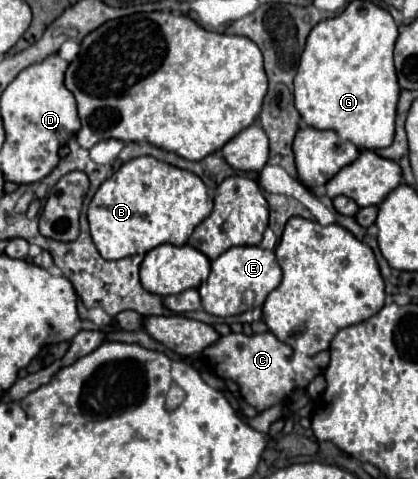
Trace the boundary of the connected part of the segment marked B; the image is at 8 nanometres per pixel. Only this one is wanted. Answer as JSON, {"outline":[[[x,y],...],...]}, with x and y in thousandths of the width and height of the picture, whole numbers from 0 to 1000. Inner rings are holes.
{"outline":[[[366,326],[299,338],[227,401],[213,426],[213,472],[222,505],[251,543],[289,543],[347,530],[380,509],[438,514],[510,438],[510,418],[476,367],[419,351]]]}

